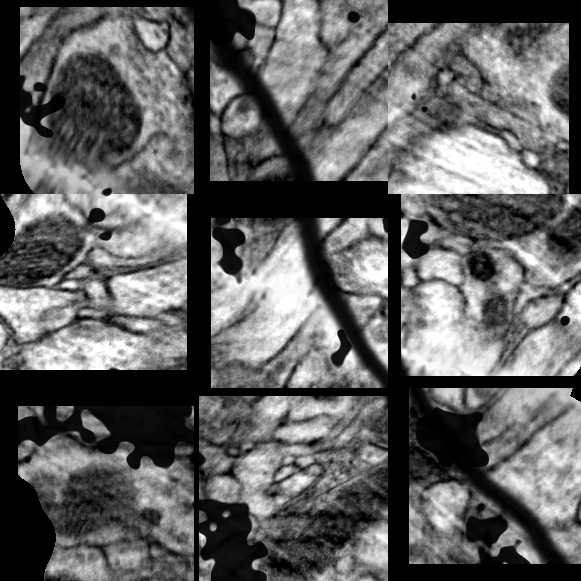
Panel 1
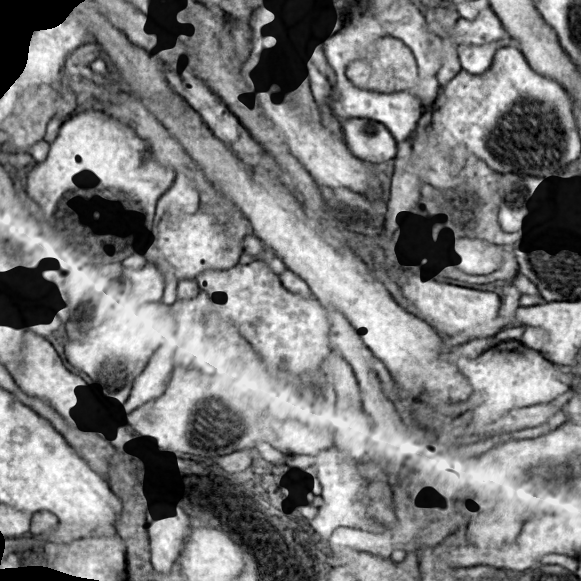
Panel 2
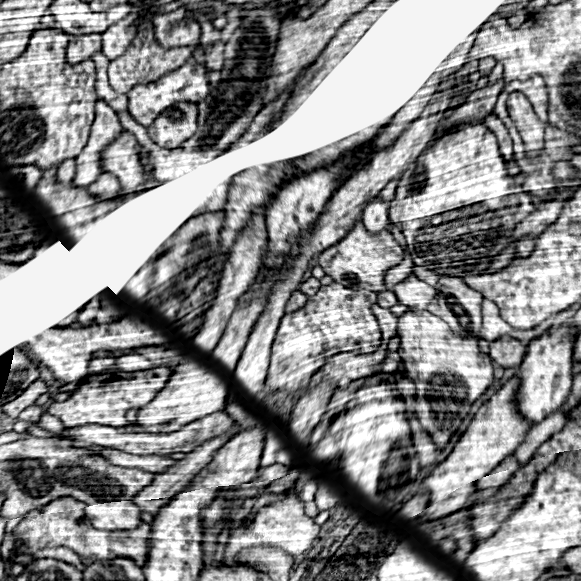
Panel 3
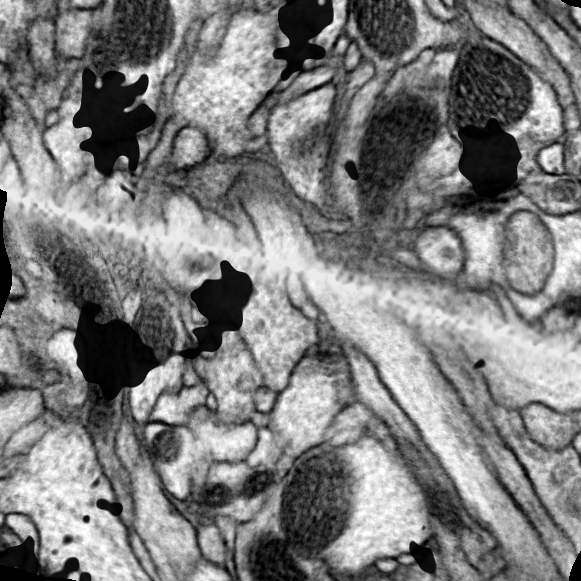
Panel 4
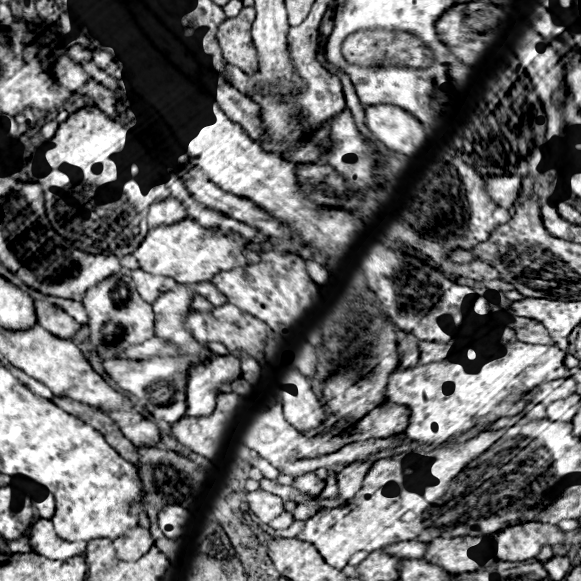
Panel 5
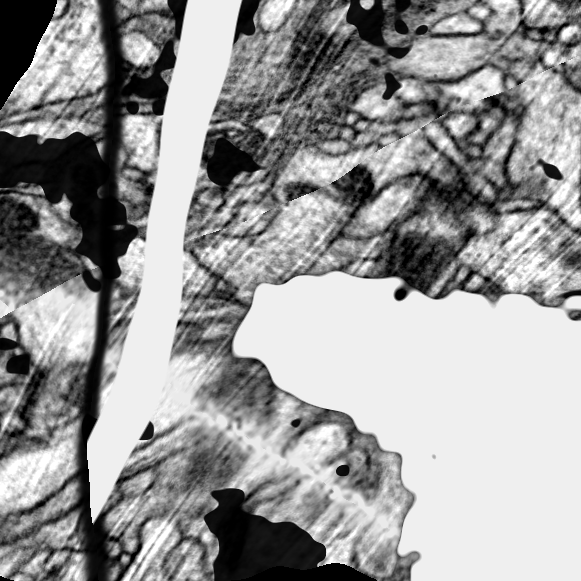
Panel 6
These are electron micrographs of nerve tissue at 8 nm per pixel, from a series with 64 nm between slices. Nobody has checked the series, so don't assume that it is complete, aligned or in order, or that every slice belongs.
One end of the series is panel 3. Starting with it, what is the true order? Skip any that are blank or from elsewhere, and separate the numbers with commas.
3, 2, 1, 4, 5, 6

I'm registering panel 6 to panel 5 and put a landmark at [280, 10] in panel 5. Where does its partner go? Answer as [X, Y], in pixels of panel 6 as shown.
[168, 552]

